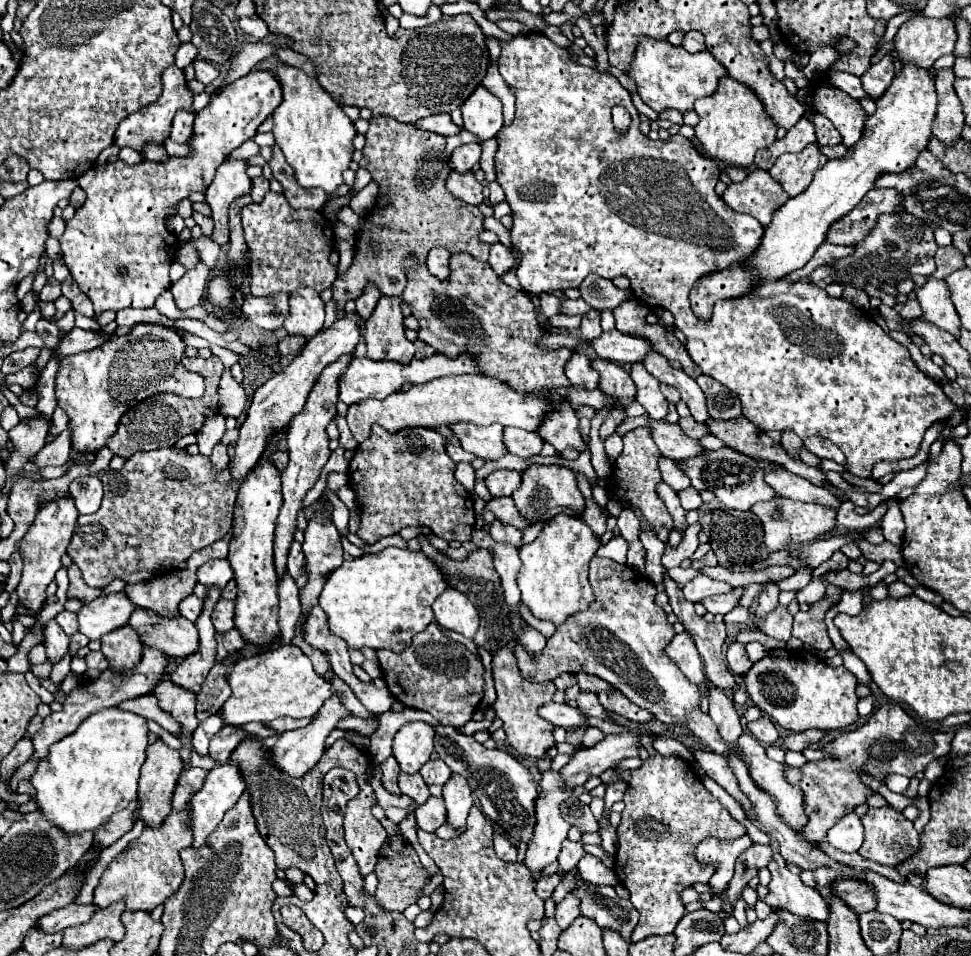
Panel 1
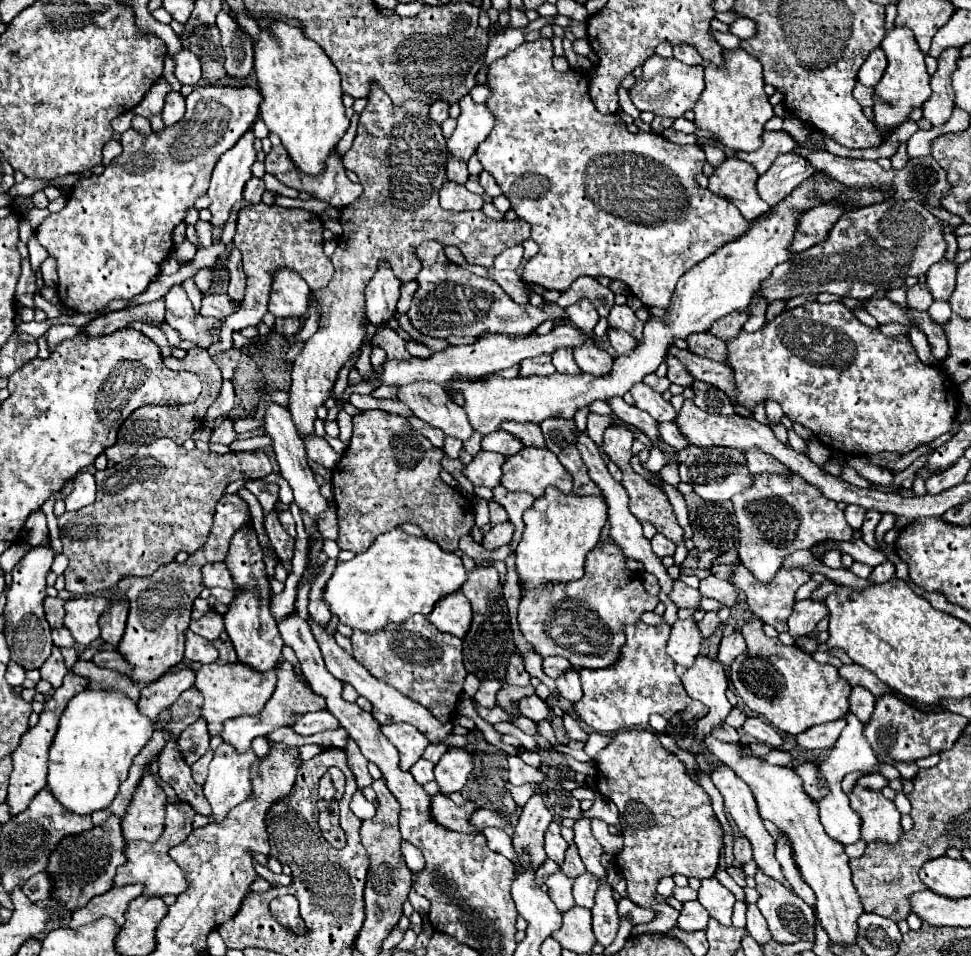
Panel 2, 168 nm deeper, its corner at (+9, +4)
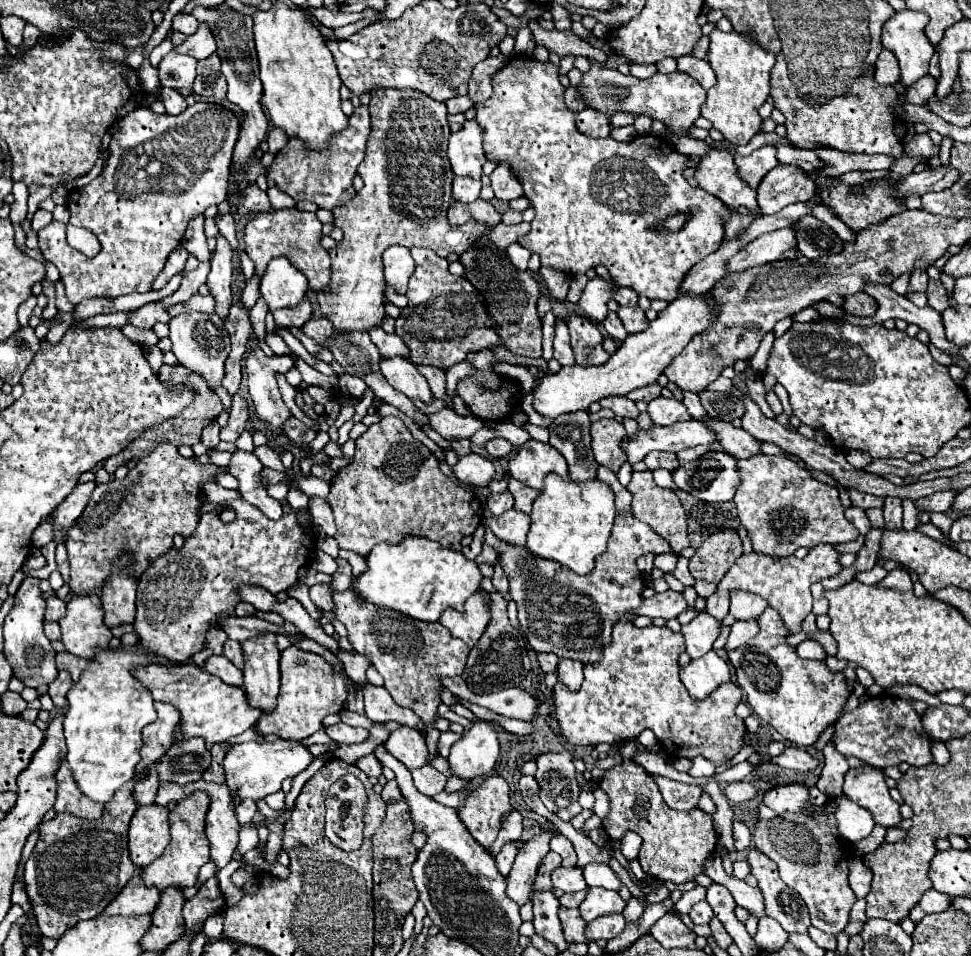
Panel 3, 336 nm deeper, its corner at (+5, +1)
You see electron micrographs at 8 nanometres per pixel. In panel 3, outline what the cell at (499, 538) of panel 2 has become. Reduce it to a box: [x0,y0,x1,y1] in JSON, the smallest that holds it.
[483,511,529,545]

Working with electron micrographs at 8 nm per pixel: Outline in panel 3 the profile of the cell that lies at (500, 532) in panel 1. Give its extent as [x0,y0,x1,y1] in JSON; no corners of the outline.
[487,491,513,515]

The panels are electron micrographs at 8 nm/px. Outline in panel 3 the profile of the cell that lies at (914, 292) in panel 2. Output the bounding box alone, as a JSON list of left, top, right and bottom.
[927,279,949,311]

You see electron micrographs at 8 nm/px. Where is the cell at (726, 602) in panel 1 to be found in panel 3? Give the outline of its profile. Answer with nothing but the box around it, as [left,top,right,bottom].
[635,589,687,619]

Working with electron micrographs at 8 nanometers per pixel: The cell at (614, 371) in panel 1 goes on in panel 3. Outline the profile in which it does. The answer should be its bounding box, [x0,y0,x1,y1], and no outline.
[565,313,609,365]

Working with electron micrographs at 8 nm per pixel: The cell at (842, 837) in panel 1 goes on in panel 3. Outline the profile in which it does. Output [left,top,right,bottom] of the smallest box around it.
[835,795,875,843]

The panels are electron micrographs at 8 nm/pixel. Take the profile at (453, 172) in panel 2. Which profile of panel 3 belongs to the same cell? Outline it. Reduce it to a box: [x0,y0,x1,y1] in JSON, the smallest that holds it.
[453,177,481,203]

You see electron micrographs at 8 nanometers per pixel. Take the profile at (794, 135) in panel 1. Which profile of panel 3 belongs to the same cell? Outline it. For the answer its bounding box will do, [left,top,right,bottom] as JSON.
[735,145,777,189]

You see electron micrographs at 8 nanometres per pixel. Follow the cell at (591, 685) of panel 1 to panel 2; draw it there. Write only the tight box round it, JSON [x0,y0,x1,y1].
[543,656,573,678]

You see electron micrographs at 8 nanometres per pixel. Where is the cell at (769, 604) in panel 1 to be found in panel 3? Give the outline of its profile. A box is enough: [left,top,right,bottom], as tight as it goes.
[733,455,859,557]

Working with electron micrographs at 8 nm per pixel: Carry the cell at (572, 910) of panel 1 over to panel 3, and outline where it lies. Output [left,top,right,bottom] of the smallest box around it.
[551,867,587,893]

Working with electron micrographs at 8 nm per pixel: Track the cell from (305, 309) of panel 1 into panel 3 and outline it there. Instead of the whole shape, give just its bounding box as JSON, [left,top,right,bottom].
[261,257,307,311]

